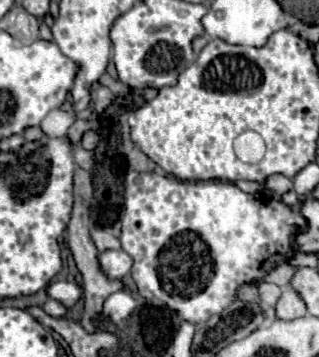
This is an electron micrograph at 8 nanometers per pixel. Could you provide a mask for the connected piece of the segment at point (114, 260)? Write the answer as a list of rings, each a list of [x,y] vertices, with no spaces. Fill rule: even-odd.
[[[104,250],[98,254],[98,262],[102,266],[102,272],[114,280],[130,274],[132,268],[132,258],[124,250]]]

